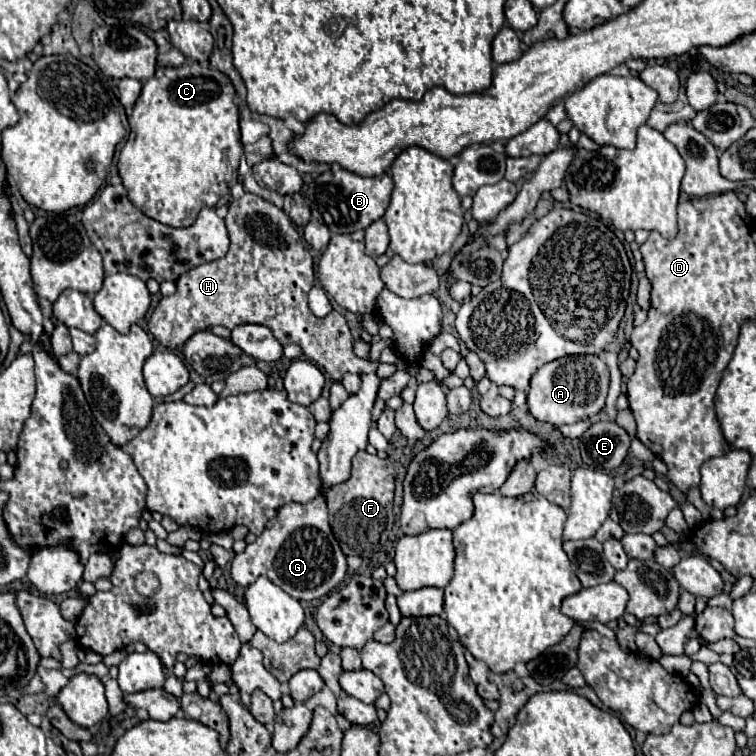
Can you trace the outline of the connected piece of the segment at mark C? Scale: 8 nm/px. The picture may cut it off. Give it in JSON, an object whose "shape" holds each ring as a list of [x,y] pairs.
{"shape":[[[186,61],[180,67],[158,67],[156,75],[142,83],[142,93],[128,121],[130,132],[118,157],[118,173],[128,191],[128,199],[146,217],[170,227],[190,227],[202,207],[220,207],[229,202],[230,170],[238,172],[244,150],[238,137],[234,87],[224,73],[202,67],[196,61]]]}

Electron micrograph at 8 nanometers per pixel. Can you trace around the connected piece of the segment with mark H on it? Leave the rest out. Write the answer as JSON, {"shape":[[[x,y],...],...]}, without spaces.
{"shape":[[[244,193],[230,203],[226,227],[230,233],[230,251],[218,261],[202,263],[182,273],[176,281],[176,293],[162,297],[150,315],[148,331],[160,345],[178,349],[196,331],[204,331],[212,325],[234,329],[242,323],[258,323],[272,329],[280,343],[300,345],[304,355],[320,369],[328,371],[334,381],[340,381],[348,371],[356,375],[374,373],[380,363],[396,364],[402,360],[394,346],[386,347],[378,361],[358,359],[352,351],[354,339],[346,319],[336,311],[318,319],[308,309],[306,295],[316,281],[313,257],[282,209],[258,195]]]}

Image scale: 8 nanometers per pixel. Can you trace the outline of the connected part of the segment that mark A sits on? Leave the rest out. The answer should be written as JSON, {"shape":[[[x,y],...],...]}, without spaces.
{"shape":[[[568,355],[542,365],[530,379],[526,395],[528,411],[544,423],[554,427],[572,425],[584,421],[604,409],[606,393],[610,385],[610,373],[606,363],[598,355]]]}

